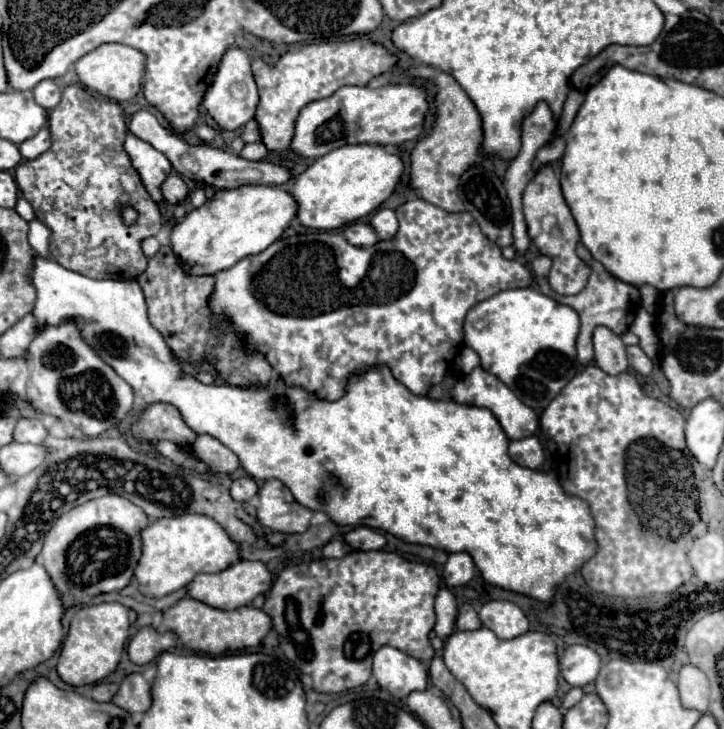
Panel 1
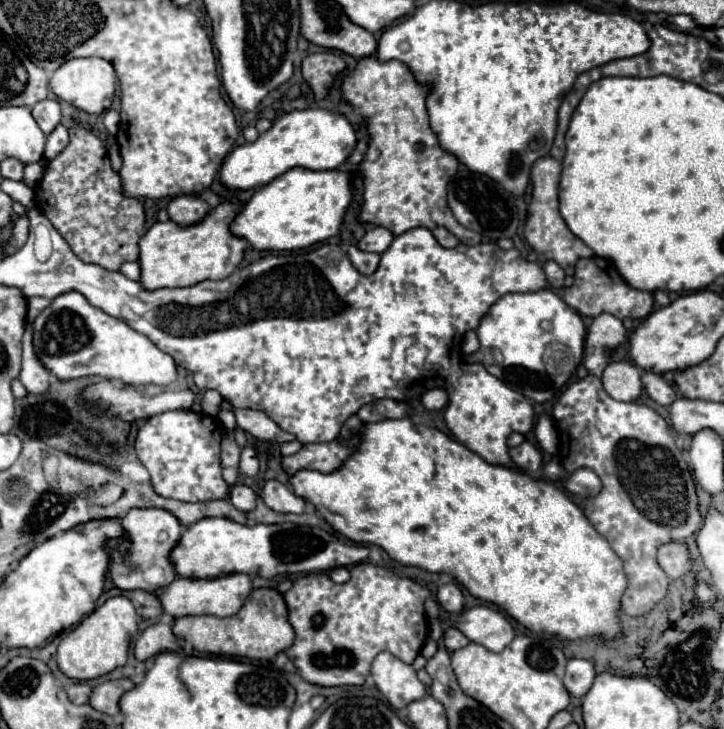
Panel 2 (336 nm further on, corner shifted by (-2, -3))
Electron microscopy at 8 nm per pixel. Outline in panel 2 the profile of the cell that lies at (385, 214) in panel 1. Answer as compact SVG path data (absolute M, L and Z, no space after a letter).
M374 227L370 229L360 241L358 241L358 247L362 251L374 251L374 253L384 253L388 249L388 245L392 243L394 235L384 229L384 227Z

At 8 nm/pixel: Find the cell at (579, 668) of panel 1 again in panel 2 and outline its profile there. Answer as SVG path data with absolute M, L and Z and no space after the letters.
M570 659L566 665L566 675L564 675L564 687L570 695L574 697L584 697L594 683L596 669L588 659Z

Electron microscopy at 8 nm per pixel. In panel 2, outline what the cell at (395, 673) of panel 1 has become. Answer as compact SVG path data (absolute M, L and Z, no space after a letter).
M388 651L376 655L370 673L374 677L374 683L394 709L402 709L426 695L426 687L418 681L414 667L400 661Z

